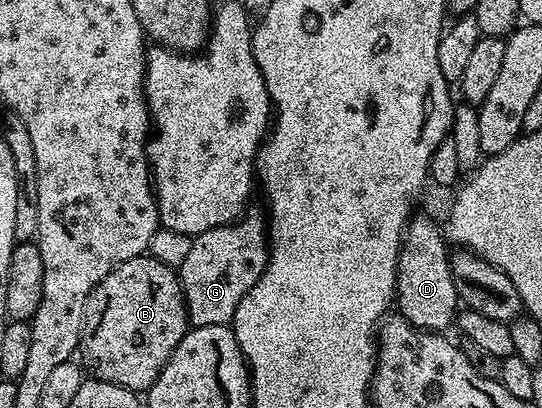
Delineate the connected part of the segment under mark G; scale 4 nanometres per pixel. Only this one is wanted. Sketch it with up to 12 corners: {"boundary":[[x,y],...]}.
{"boundary":[[263,213],[195,235],[178,267],[189,323],[229,325],[262,276]]}

